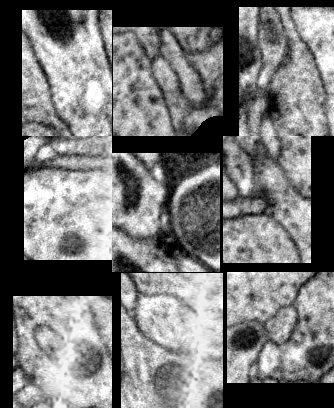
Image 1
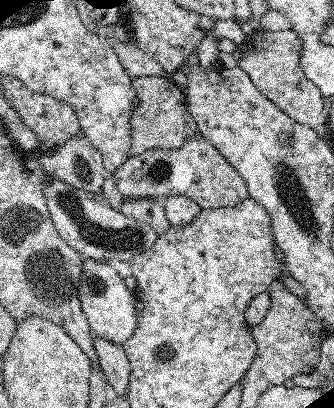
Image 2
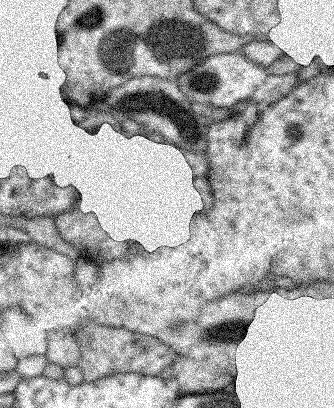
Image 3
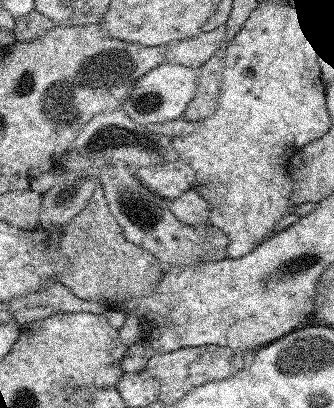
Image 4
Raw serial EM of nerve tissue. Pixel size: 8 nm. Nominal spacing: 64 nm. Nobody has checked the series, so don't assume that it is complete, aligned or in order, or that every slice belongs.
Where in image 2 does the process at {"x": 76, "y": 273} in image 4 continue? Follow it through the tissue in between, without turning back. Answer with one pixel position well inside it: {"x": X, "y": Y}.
{"x": 159, "y": 122}

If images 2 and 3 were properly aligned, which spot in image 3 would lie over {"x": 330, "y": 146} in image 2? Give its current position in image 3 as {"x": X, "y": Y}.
{"x": 194, "y": 393}

